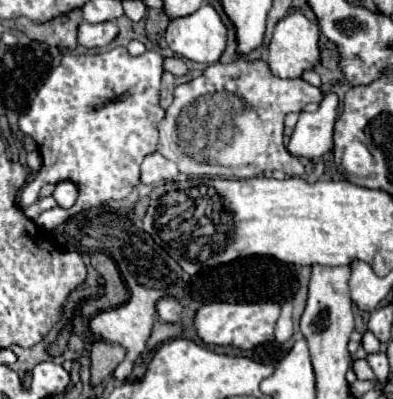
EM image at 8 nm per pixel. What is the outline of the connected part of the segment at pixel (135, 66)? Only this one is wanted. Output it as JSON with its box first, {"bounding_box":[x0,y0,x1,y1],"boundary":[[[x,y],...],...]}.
{"bounding_box":[19,47,165,231],"boundary":[[[113,47],[103,53],[63,55],[59,67],[39,89],[29,113],[19,119],[21,131],[37,141],[43,159],[37,177],[21,191],[19,205],[23,209],[33,205],[45,183],[65,179],[79,187],[79,199],[69,209],[57,206],[41,213],[39,227],[53,231],[69,217],[109,201],[123,201],[133,191],[139,183],[139,165],[145,155],[155,151],[157,125],[165,117],[159,105],[161,75],[163,57],[153,51],[131,57],[125,47]]]}

